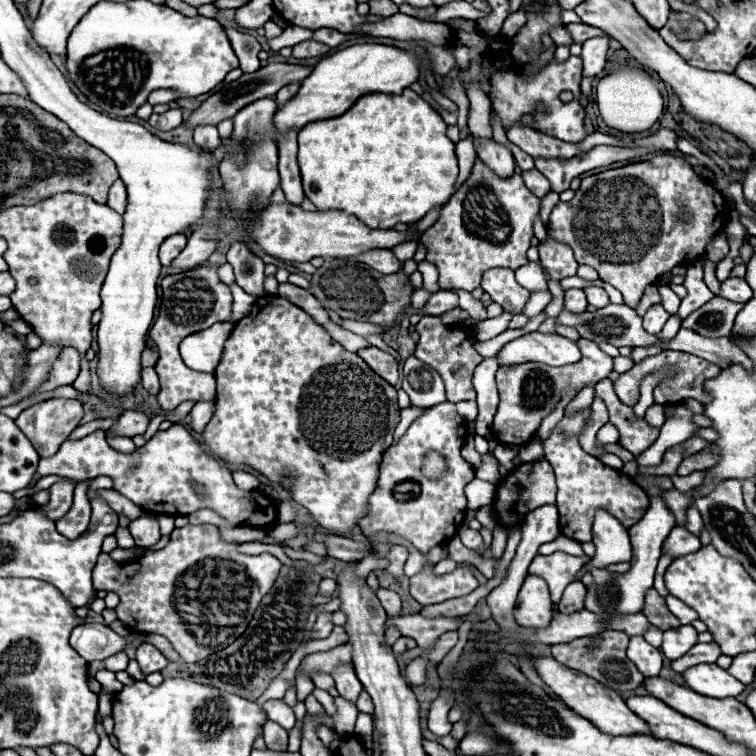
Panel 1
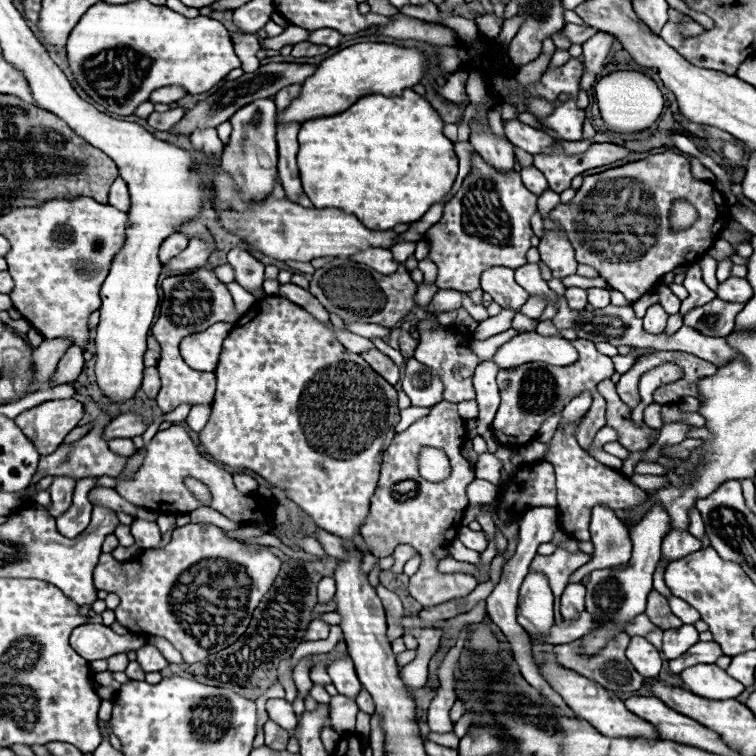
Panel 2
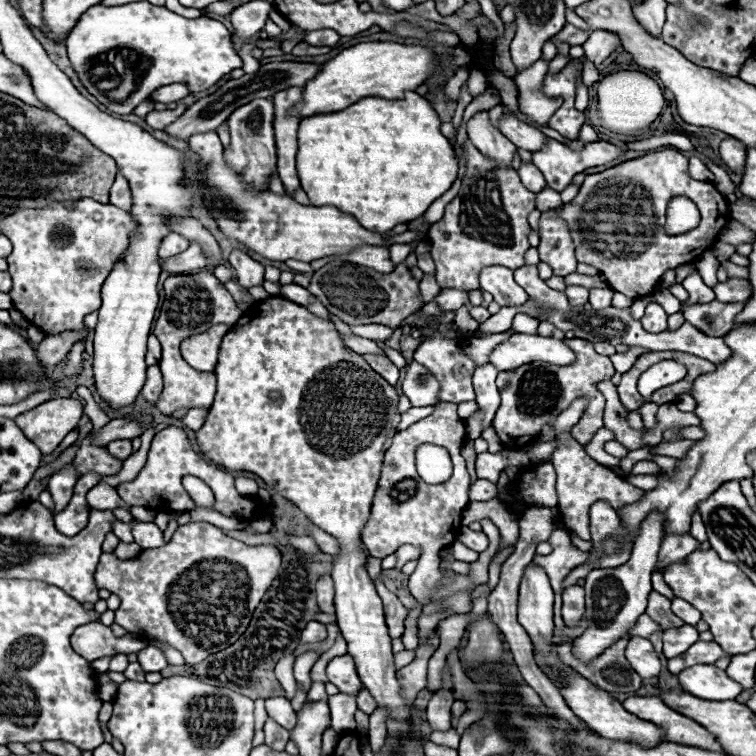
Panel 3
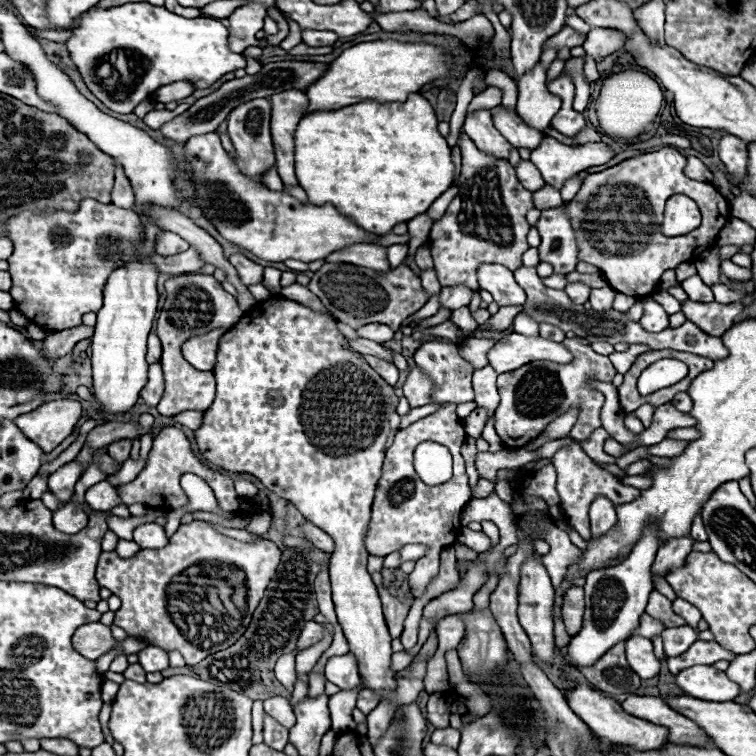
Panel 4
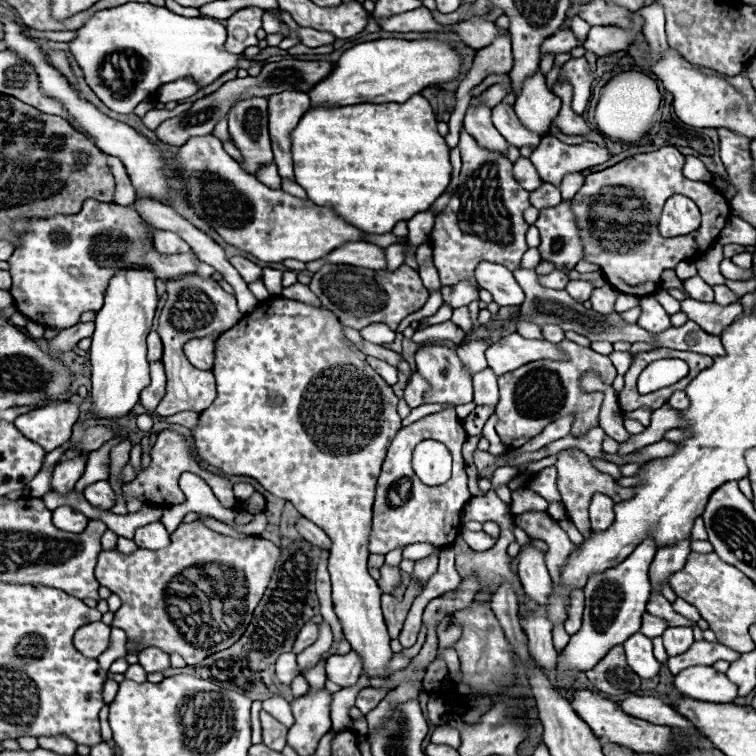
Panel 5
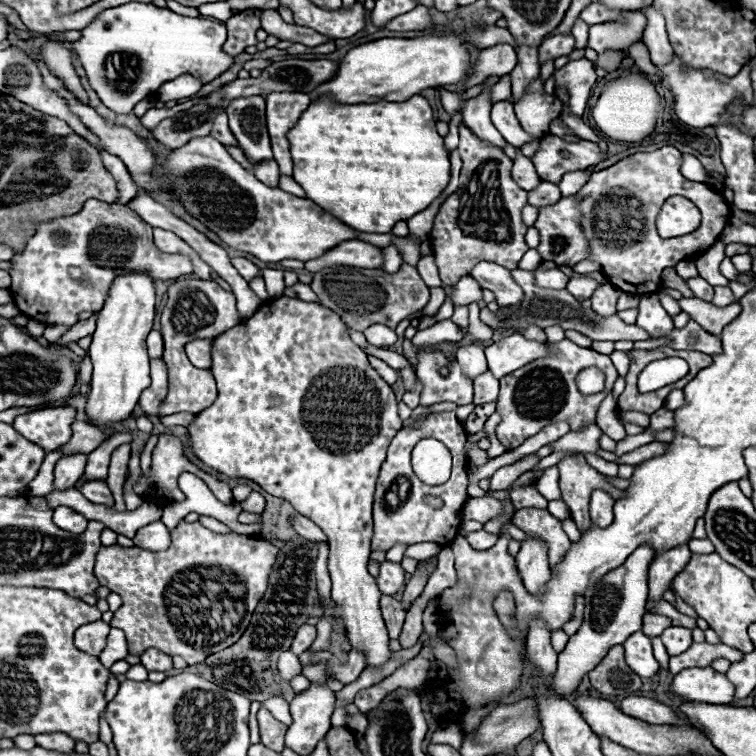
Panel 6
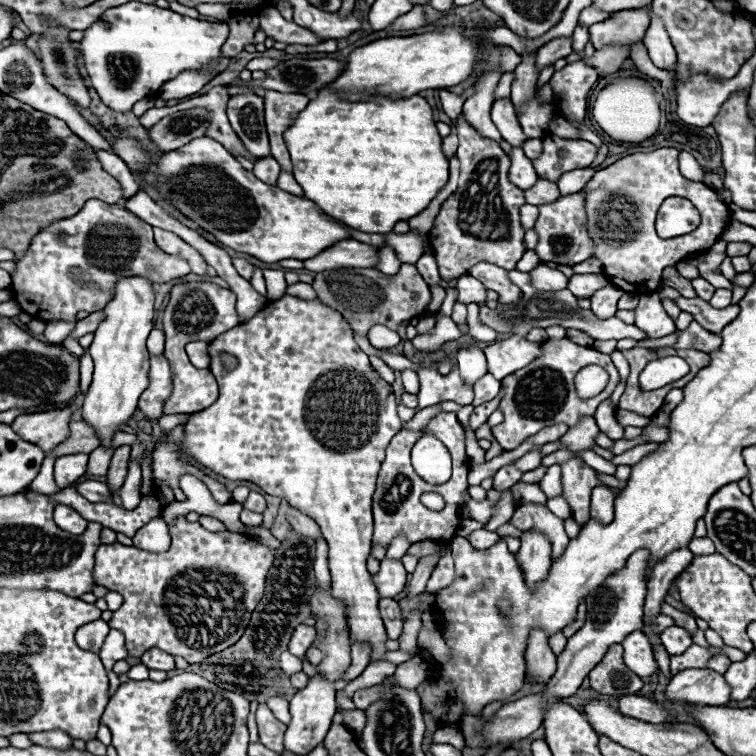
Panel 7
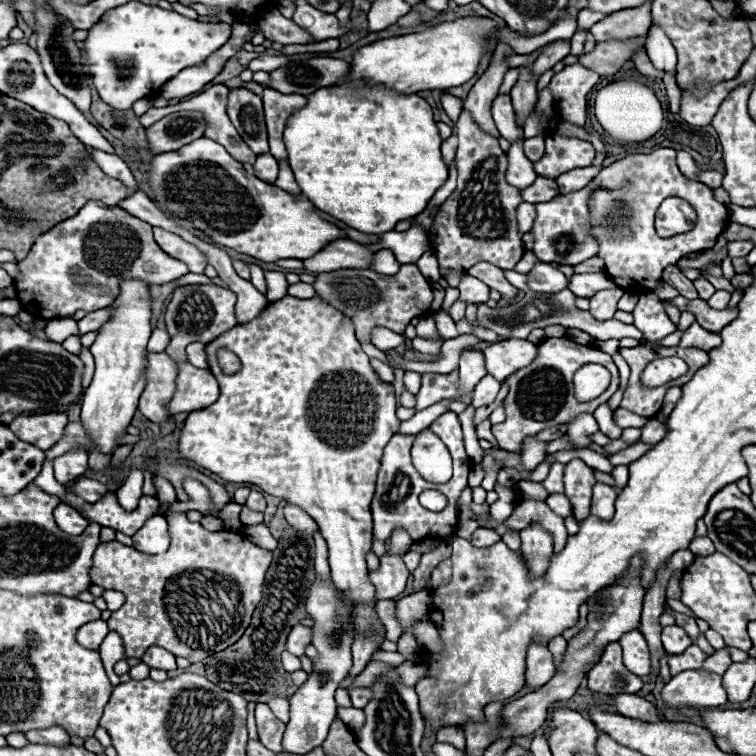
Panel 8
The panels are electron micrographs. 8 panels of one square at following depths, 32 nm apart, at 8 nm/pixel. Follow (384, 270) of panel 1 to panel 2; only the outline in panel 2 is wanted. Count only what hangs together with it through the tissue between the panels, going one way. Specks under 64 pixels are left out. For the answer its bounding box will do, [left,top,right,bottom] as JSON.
[348,248,400,274]

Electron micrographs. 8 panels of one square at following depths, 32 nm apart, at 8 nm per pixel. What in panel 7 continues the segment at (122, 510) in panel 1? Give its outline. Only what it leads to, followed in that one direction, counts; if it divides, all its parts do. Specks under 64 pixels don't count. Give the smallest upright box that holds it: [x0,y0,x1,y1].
[74,480,110,502]

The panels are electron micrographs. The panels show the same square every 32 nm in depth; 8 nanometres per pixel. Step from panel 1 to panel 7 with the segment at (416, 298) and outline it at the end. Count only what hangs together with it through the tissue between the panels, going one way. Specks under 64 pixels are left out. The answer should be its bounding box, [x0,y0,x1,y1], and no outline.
[416,252,440,286]

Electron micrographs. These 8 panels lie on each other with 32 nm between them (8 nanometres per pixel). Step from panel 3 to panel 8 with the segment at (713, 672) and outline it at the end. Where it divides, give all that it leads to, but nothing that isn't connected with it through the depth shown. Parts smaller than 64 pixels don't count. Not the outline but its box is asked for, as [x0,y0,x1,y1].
[662,670,728,710]

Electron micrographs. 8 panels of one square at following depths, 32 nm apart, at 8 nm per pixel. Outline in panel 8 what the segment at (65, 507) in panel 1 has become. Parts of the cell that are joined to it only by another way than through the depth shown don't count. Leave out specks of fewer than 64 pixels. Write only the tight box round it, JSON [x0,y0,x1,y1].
[52,448,88,486]

